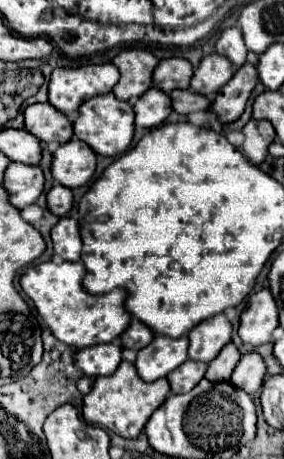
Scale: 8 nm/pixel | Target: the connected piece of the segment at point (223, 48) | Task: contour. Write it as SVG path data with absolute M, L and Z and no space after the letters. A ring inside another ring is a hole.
M230 27L230 29L224 29L218 43L216 43L216 53L220 55L226 55L234 67L242 67L246 63L246 45L244 45L244 39L242 39L242 31L238 27Z

